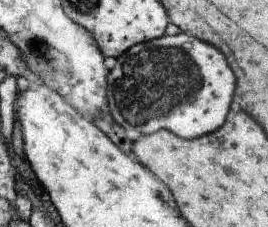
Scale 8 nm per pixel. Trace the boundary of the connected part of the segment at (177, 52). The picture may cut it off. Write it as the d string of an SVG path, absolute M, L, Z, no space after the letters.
M183 32L132 46L117 58L115 67L107 74L107 102L111 116L127 132L144 135L167 129L181 138L194 139L215 132L227 120L235 92L235 74L223 54L211 44Z

